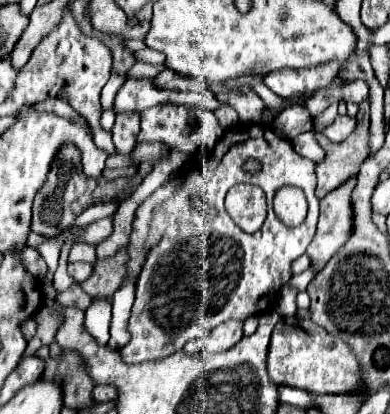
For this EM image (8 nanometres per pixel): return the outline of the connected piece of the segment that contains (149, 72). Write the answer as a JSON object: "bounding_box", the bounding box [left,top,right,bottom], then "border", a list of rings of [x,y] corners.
{"bounding_box":[127,62,166,78],"border":[[[143,62],[136,63],[127,73],[127,78],[153,78],[166,68],[165,64],[151,65],[143,64]]]}

